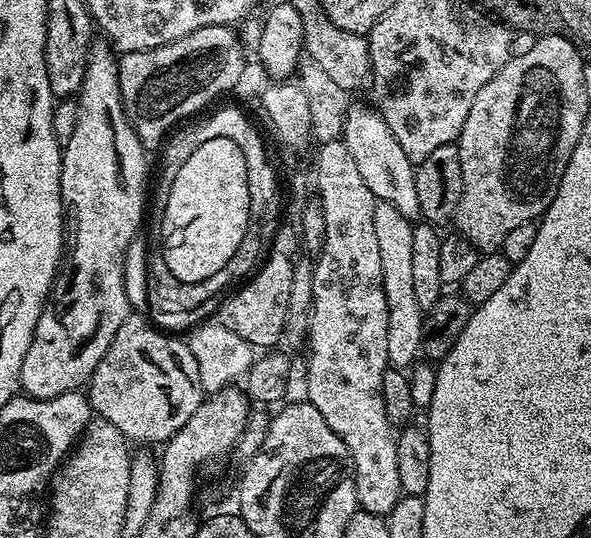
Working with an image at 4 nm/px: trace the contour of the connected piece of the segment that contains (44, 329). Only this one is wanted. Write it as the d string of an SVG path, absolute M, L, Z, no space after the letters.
M103 43L91 44L85 81L77 96L77 129L73 129L73 137L69 137L61 151L61 197L69 242L49 301L43 307L35 336L25 353L25 361L21 361L19 385L22 394L33 399L52 399L80 390L90 380L101 357L107 355L113 337L117 337L117 329L121 329L121 321L133 311L127 300L127 250L139 231L139 222L145 219L143 186L147 183L147 155L143 152L145 144L137 137L123 107L119 59L116 52Z

